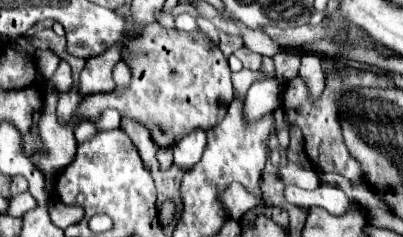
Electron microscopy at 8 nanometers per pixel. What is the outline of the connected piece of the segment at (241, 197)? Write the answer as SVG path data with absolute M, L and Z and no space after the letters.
M230 184L220 196L220 200L226 204L226 208L230 210L230 218L234 220L240 220L240 216L254 206L266 206L266 200L256 198L254 194L244 190L242 184Z

